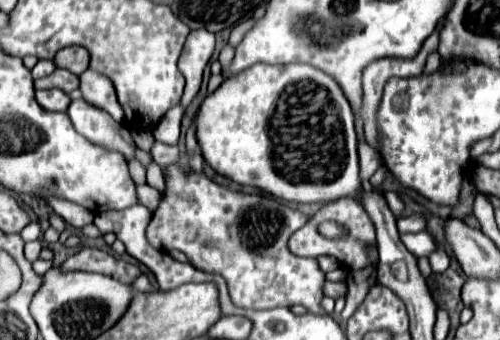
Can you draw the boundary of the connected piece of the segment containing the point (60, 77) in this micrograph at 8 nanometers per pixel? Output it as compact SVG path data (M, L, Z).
M55 69L51 75L35 79L35 89L51 89L51 87L57 87L57 89L63 89L65 93L71 93L73 89L79 87L79 77L69 73L67 69Z

